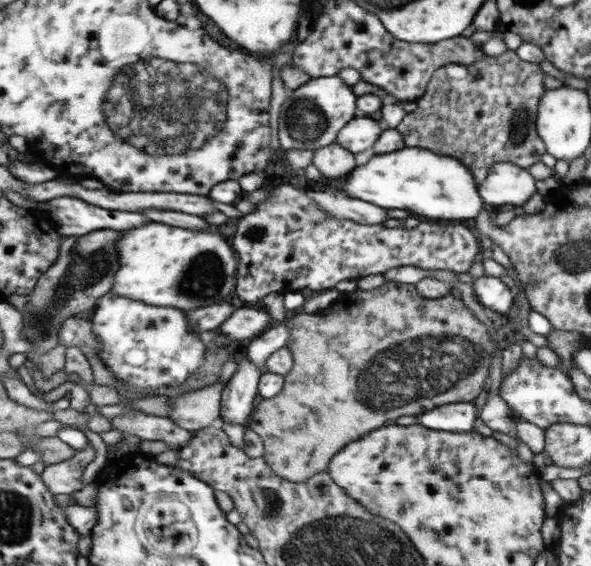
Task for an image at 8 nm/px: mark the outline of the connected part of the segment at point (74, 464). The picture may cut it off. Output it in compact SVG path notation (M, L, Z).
M85 445L66 461L47 466L42 476L54 495L71 494L84 487L81 477L84 469L96 457L94 445Z

